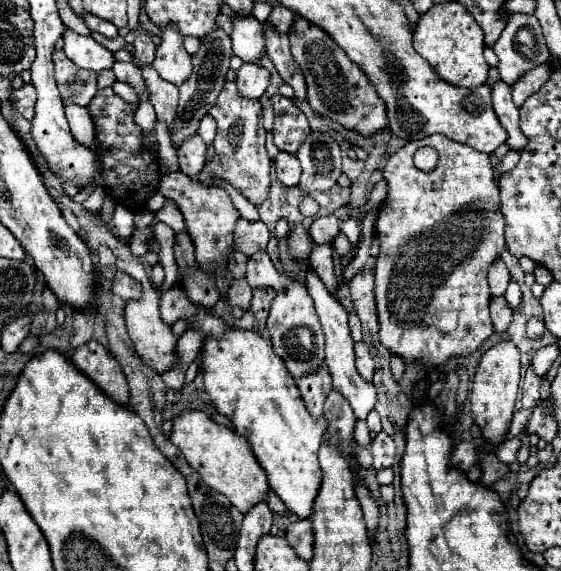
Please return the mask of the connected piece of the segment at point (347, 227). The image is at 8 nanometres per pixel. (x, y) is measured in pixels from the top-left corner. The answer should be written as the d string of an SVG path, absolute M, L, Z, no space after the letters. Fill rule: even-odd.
M348 218L340 230L346 234L346 238L350 240L350 244L358 244L358 238L360 238L360 222L354 220L354 218Z

